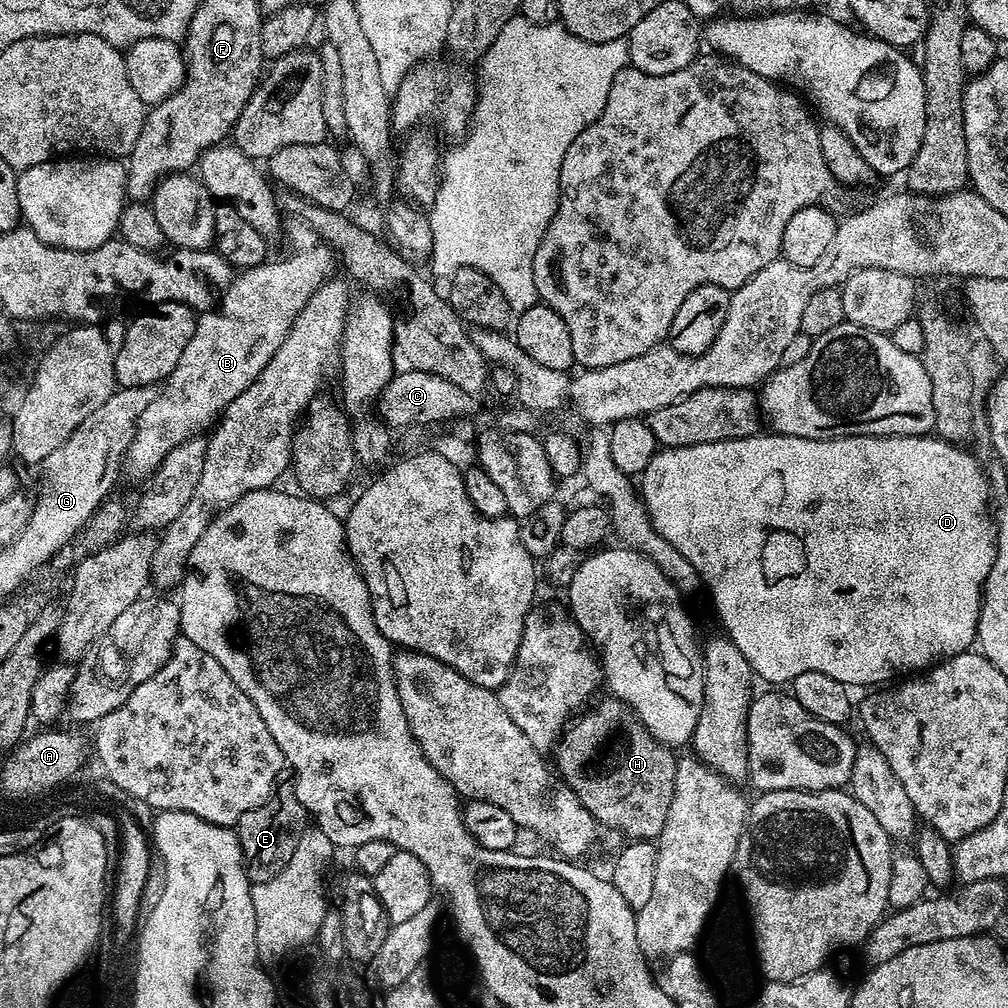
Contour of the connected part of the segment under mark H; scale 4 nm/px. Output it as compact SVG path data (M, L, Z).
M607 699L561 735L554 749L555 771L603 827L617 828L629 841L655 841L674 797L677 753L653 738L622 701Z

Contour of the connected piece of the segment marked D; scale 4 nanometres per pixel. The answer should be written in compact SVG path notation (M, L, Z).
M757 434L737 440L723 440L722 442L702 442L698 446L661 447L656 456L650 458L650 466L646 466L646 470L638 477L638 495L643 500L645 508L648 509L648 517L652 519L654 530L658 530L658 534L662 534L662 538L666 538L666 542L670 542L670 546L674 546L674 550L678 550L678 554L682 554L682 558L686 558L686 562L690 562L690 566L694 566L694 570L700 576L701 585L705 589L708 587L708 596L712 599L716 616L720 619L721 626L725 628L721 629L726 633L728 639L734 642L734 646L738 646L738 650L742 650L742 658L746 658L746 662L750 662L753 673L759 679L761 676L768 683L765 685L768 686L787 685L796 675L804 674L806 671L821 671L822 674L828 674L830 678L836 679L845 686L853 686L852 684L884 686L905 674L919 673L941 660L957 656L959 652L969 651L976 640L976 627L980 621L980 601L984 595L984 583L988 581L988 575L996 558L994 508L991 503L988 505L990 485L981 461L967 447L941 440L935 434L926 436L839 436L833 440L815 440L814 438L777 436L775 434L764 435Z

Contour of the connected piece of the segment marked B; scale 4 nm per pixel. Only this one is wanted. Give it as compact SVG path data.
M323 242L314 245L310 250L297 251L290 256L292 257L289 260L272 258L233 275L231 284L220 297L220 303L197 319L194 334L186 350L182 350L182 358L178 358L178 366L174 366L167 380L163 381L154 402L150 402L150 406L146 406L146 410L142 412L134 438L124 451L124 476L128 475L132 480L138 479L139 476L150 477L170 450L188 439L207 433L220 419L224 408L230 406L230 402L234 402L234 398L238 398L238 394L242 394L246 386L253 384L258 374L262 374L262 370L266 370L270 358L278 354L278 346L282 346L286 334L290 334L294 318L298 318L302 306L306 306L318 286L324 284L325 280L333 279L335 272L332 271L338 268L337 253Z

